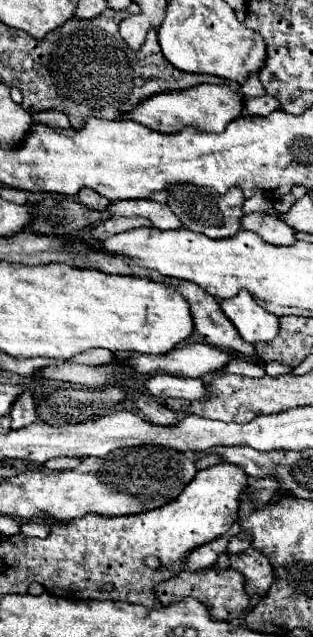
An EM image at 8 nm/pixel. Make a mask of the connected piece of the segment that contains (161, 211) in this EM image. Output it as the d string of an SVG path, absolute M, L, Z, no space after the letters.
M126 199L126 201L116 201L110 203L108 207L110 215L122 215L122 217L132 217L132 215L140 215L152 221L152 225L156 229L180 229L184 227L184 223L172 213L172 209L168 205L156 203L152 199Z

